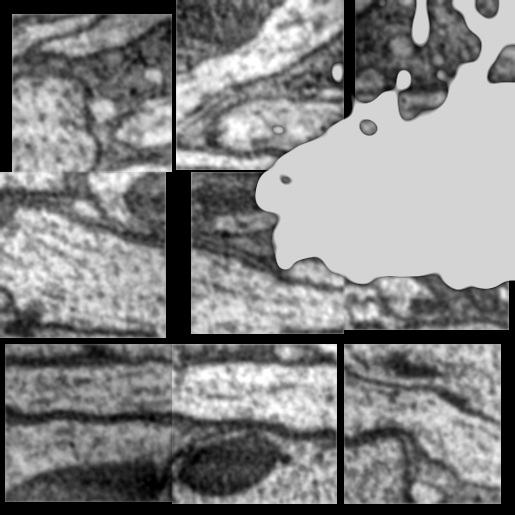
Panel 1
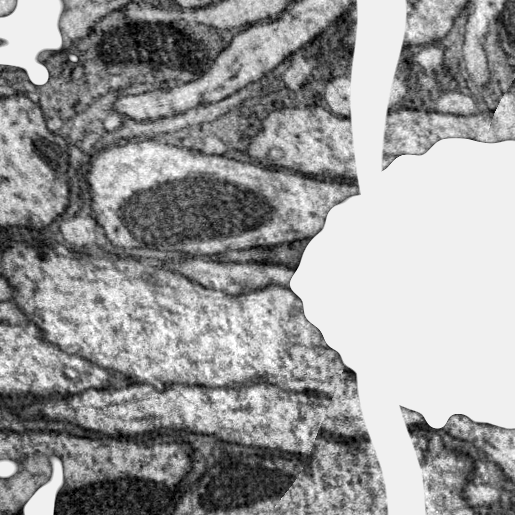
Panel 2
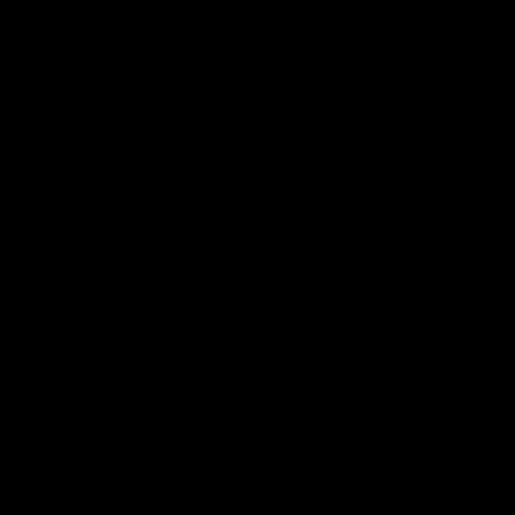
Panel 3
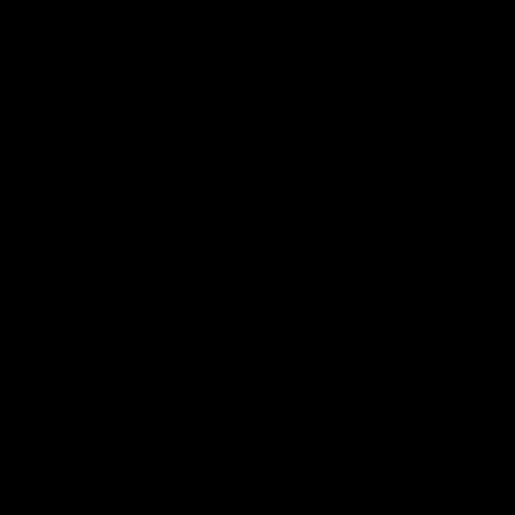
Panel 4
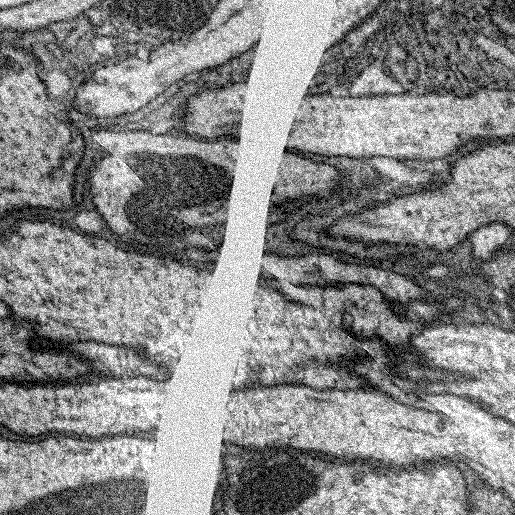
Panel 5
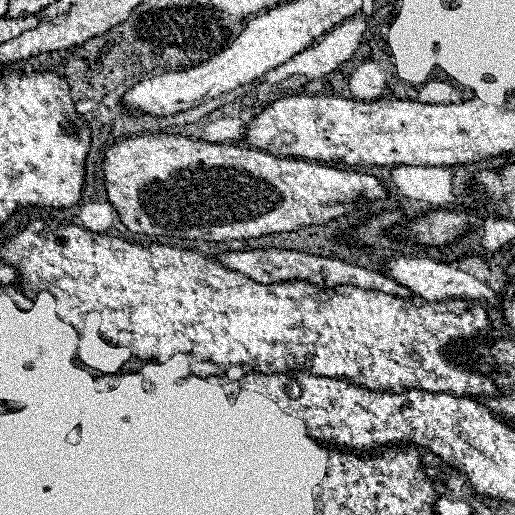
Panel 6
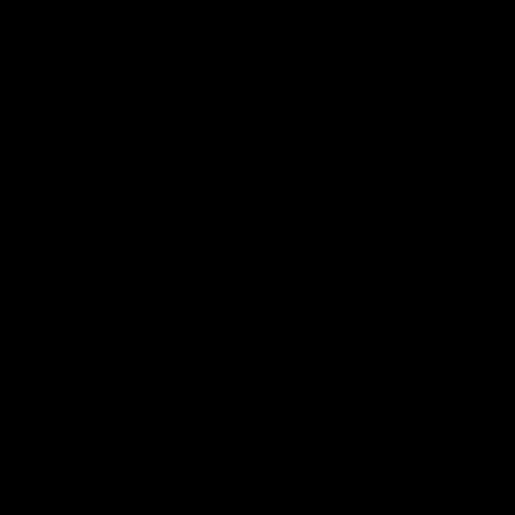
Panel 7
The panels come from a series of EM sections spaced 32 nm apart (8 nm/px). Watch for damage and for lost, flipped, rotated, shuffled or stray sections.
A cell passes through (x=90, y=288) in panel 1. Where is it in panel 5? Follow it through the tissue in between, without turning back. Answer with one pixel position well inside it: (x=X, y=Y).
(x=76, y=288)

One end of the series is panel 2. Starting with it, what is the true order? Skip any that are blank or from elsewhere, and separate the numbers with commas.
2, 6, 5, 1

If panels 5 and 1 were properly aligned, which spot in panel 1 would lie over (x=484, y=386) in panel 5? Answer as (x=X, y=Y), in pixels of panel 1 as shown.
(x=467, y=381)

